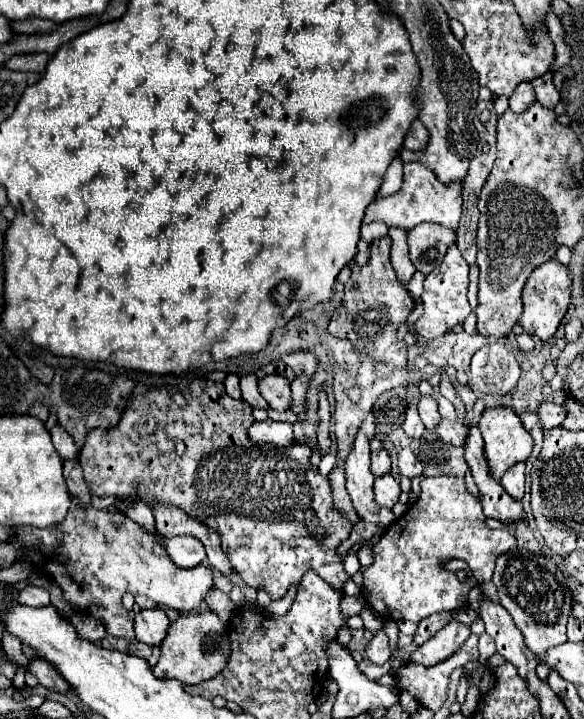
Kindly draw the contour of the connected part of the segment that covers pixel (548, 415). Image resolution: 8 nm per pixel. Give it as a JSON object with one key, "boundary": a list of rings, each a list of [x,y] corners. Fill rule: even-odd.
{"boundary":[[[540,402],[538,410],[536,410],[536,416],[538,416],[538,422],[544,430],[550,430],[554,426],[560,426],[564,422],[564,416],[566,416],[566,408],[564,406],[558,406],[554,402]]]}

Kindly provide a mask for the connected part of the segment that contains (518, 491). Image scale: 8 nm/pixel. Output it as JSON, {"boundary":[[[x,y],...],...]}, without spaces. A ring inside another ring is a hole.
{"boundary":[[[514,464],[514,468],[510,468],[502,476],[500,484],[514,500],[522,500],[522,496],[524,496],[524,464]]]}

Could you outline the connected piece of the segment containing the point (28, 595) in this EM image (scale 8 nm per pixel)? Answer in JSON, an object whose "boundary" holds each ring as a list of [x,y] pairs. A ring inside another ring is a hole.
{"boundary":[[[28,586],[20,592],[20,602],[26,606],[48,606],[50,604],[50,594],[46,588],[38,586]]]}

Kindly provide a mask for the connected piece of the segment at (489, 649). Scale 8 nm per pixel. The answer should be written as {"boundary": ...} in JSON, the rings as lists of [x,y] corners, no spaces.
{"boundary":[[[484,632],[480,636],[480,642],[478,642],[478,650],[480,650],[480,662],[486,664],[486,660],[496,652],[496,646],[494,646],[494,640]]]}

